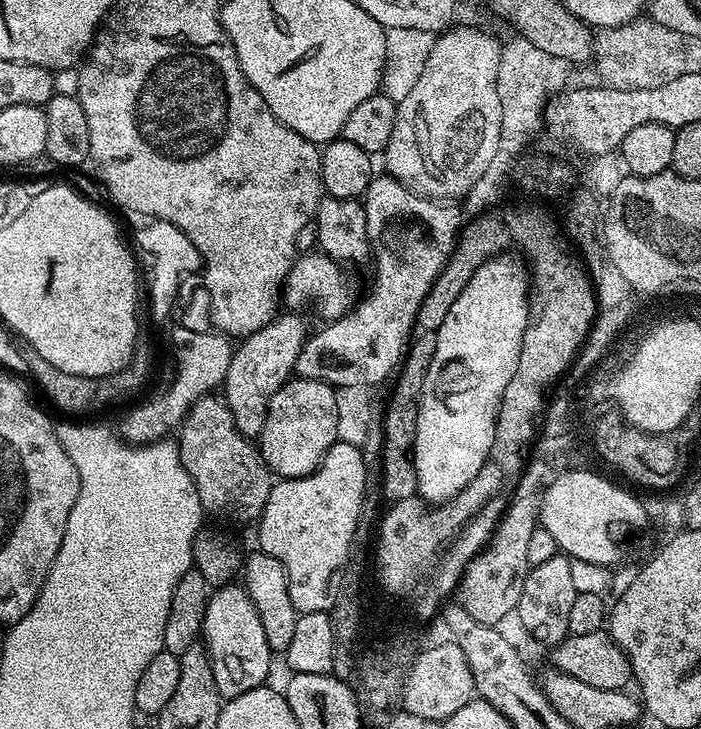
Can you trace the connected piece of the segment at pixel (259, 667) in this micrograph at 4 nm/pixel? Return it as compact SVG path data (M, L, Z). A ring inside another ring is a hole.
M229 582L217 587L206 606L202 644L212 662L217 681L225 682L232 690L245 692L259 688L265 683L272 668L274 653L266 642L266 630L262 630L262 618L248 597L248 592L239 583Z

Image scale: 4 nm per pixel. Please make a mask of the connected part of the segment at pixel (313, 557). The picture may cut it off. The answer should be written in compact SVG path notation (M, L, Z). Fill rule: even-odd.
M343 442L332 445L324 461L309 476L294 480L277 479L270 490L270 498L259 518L259 551L278 558L286 570L290 586L290 602L301 612L328 612L332 607L333 587L337 577L345 571L348 551L360 524L360 511L364 508L364 491L368 488L368 464L365 453Z

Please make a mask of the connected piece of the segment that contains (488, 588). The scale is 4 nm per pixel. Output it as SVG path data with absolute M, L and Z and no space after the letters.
M513 489L511 500L504 515L488 543L466 566L461 587L468 589L468 607L474 618L492 627L502 624L502 620L515 611L524 589L525 578L530 565L526 558L530 538L538 530L539 507L542 503L541 489L520 492Z

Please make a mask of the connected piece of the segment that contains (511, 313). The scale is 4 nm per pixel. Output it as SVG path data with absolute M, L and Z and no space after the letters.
M500 254L493 255L491 259L486 260L484 264L475 270L470 282L467 282L466 288L462 294L458 295L454 306L451 307L445 322L436 334L436 345L434 346L434 358L430 362L430 370L426 370L426 378L422 382L420 391L420 400L416 404L417 430L414 434L412 448L412 466L416 471L417 488L416 491L429 505L437 506L447 504L456 498L457 494L462 491L468 484L472 483L475 476L480 473L485 465L489 463L494 446L496 417L499 414L499 406L503 402L503 391L510 383L513 377L515 367L518 366L520 359L520 347L523 344L523 338L529 330L529 301L530 301L530 276L516 260L503 260Z

